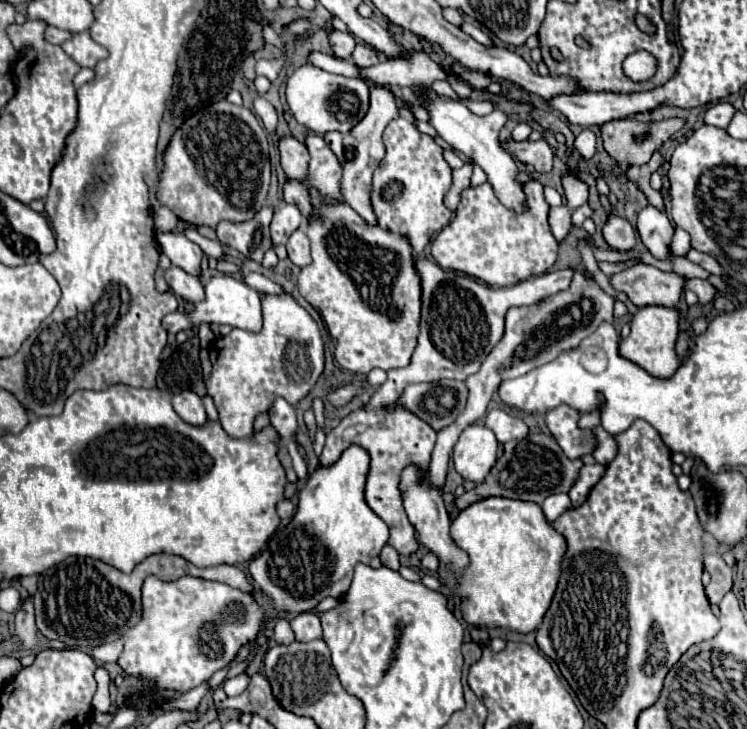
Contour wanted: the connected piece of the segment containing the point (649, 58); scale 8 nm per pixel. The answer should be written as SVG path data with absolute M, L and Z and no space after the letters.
M635 51L623 61L623 73L631 77L631 81L649 81L657 73L657 61L653 53Z

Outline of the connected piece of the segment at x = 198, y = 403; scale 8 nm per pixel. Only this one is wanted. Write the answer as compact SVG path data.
M183 391L177 393L173 397L173 409L175 413L189 425L195 427L203 427L207 423L207 415L205 415L205 407L201 397L197 397L193 391Z

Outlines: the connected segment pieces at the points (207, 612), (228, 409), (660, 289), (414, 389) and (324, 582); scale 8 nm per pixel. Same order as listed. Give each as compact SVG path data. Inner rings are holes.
M149 575L143 583L143 619L123 635L125 649L117 663L125 669L125 673L147 677L161 689L189 691L225 667L243 643L255 639L263 627L263 621L263 609L257 605L251 593L197 577L181 577L179 581L163 583Z
M289 293L263 297L263 329L259 333L233 329L209 349L213 371L207 393L215 401L221 427L233 439L249 437L255 417L267 413L275 397L283 397L295 407L323 373L323 339L313 317Z
M635 265L627 275L611 275L609 283L615 291L623 291L637 307L661 305L673 307L683 291L685 277L659 271L653 265Z
M439 379L431 383L407 385L399 401L389 409L407 409L427 421L435 431L445 429L467 407L467 385L455 379Z
M349 445L339 461L331 465L317 465L313 473L309 473L309 479L305 481L303 489L299 491L299 503L293 519L285 529L279 529L267 547L249 561L249 573L253 577L253 583L257 583L257 589L263 597L271 599L271 605L277 611L289 611L289 613L305 613L311 611L321 599L335 597L341 599L345 591L351 585L353 567L357 561L369 563L373 557L377 557L383 549L383 545L389 539L389 527L387 523L371 511L363 497L363 485L367 481L367 469L369 469L371 457L361 445Z

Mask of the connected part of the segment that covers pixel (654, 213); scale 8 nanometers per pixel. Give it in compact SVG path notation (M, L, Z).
M647 205L647 209L639 213L637 231L643 245L649 249L649 253L655 259L659 261L673 259L671 253L667 253L667 245L671 245L671 237L673 237L673 225L665 213Z

